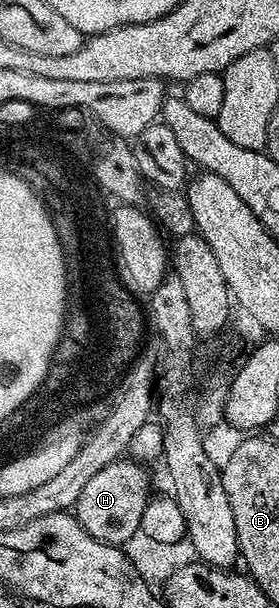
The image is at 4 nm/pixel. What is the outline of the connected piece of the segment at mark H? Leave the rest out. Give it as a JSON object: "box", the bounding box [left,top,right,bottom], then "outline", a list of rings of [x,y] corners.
{"box":[73,459,151,546],"outline":[[[118,459],[101,469],[85,485],[74,505],[73,514],[91,537],[102,543],[122,546],[140,532],[141,517],[151,498],[149,475],[146,471],[148,470],[135,460]]]}

